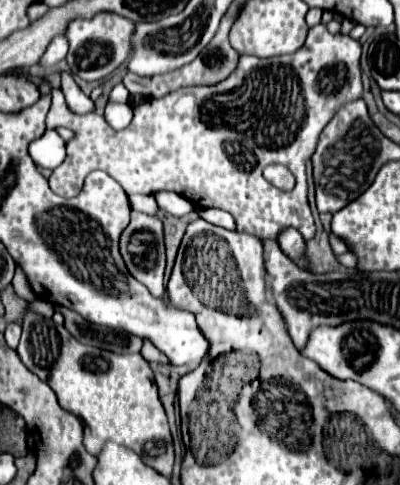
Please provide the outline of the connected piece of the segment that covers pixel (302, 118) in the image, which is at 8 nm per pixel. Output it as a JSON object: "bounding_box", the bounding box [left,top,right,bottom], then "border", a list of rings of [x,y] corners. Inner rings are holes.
{"bounding_box":[46,23,362,239],"border":[[[324,23],[316,25],[310,29],[308,33],[308,39],[306,43],[292,55],[280,55],[280,57],[272,57],[272,59],[258,59],[258,57],[252,57],[252,55],[242,55],[240,61],[238,61],[238,67],[236,71],[216,83],[216,85],[210,85],[210,87],[188,87],[188,89],[180,89],[180,91],[174,91],[174,93],[168,93],[166,97],[162,99],[150,99],[146,103],[140,103],[140,105],[134,105],[134,119],[132,123],[122,129],[122,131],[114,131],[106,119],[98,113],[86,113],[86,115],[76,115],[76,113],[70,113],[70,109],[66,107],[66,101],[64,101],[64,95],[60,89],[52,89],[52,107],[50,107],[50,113],[48,113],[48,119],[46,119],[46,125],[48,129],[56,129],[56,127],[68,127],[74,131],[74,137],[66,143],[66,159],[60,167],[56,167],[50,175],[50,189],[62,197],[74,197],[82,191],[82,185],[84,185],[84,179],[88,173],[92,173],[94,169],[100,169],[100,171],[106,171],[110,177],[114,177],[126,191],[126,195],[154,195],[158,191],[174,191],[182,197],[186,197],[188,201],[192,201],[196,207],[218,207],[222,211],[228,211],[232,213],[234,221],[236,221],[236,229],[238,231],[246,231],[246,233],[252,233],[252,235],[260,235],[262,239],[278,239],[278,235],[288,229],[288,227],[294,227],[302,233],[304,239],[310,239],[314,237],[314,219],[312,219],[312,211],[310,211],[310,205],[308,205],[308,183],[306,183],[306,163],[308,159],[314,155],[314,149],[318,145],[318,137],[322,133],[322,129],[330,123],[330,119],[350,101],[356,101],[362,97],[362,73],[360,73],[360,58],[362,53],[362,47],[359,41],[350,39],[348,35],[332,35]],[[270,163],[280,163],[280,165],[286,165],[288,169],[292,169],[294,177],[296,177],[296,189],[292,191],[280,191],[276,187],[272,187],[264,177],[262,177],[262,169]]]}

